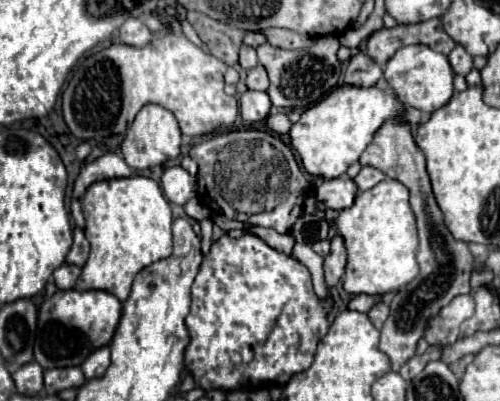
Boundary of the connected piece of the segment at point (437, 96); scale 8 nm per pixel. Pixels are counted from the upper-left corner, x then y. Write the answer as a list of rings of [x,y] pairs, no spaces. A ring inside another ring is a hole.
[[[403,46],[395,52],[395,56],[385,64],[383,76],[387,84],[393,88],[395,96],[401,100],[401,104],[417,108],[421,112],[435,112],[437,108],[445,106],[449,98],[453,96],[453,70],[445,54],[435,52],[427,46]]]

